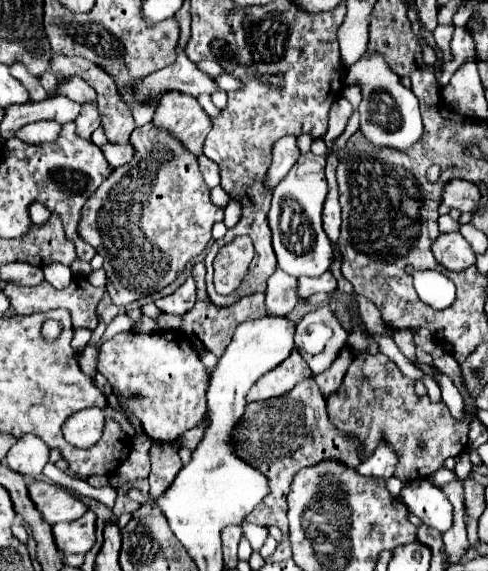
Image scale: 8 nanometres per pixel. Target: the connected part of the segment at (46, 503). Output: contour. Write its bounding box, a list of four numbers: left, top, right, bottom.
[29,481,87,525]

